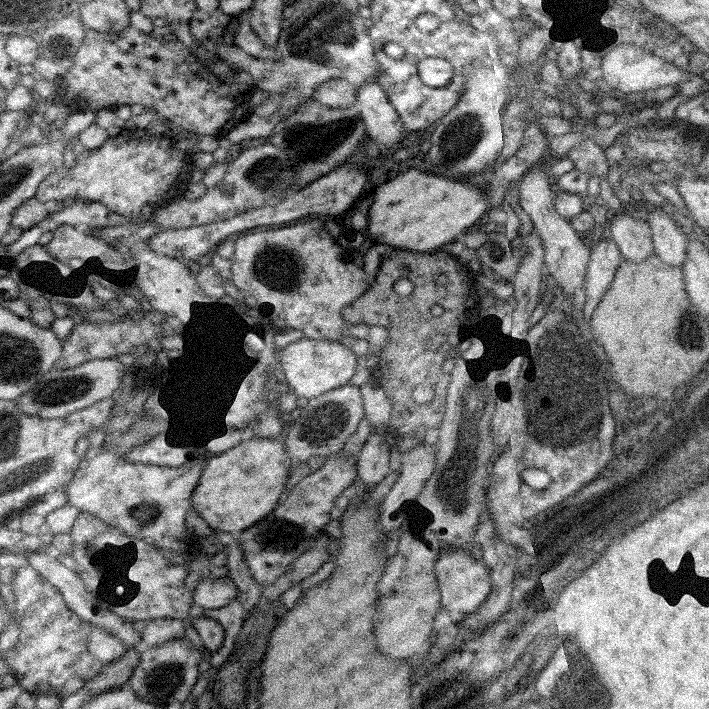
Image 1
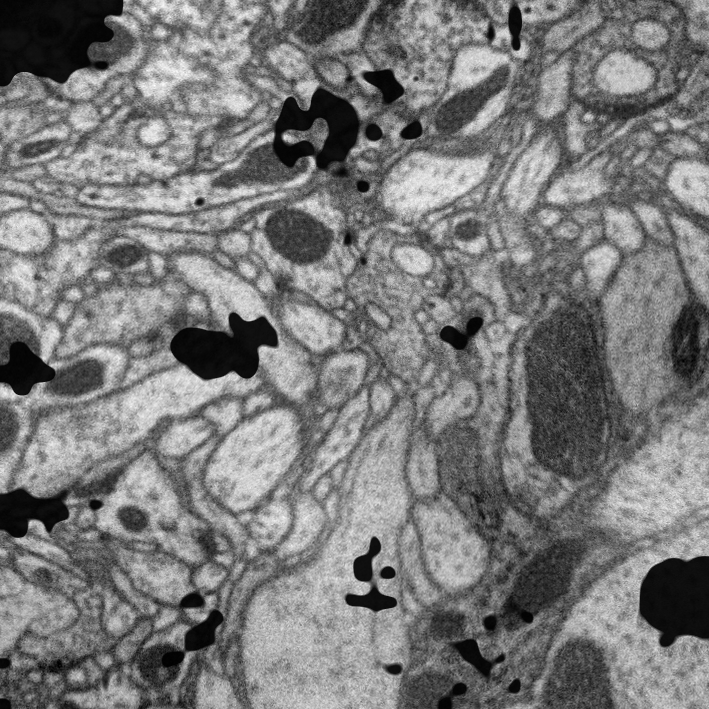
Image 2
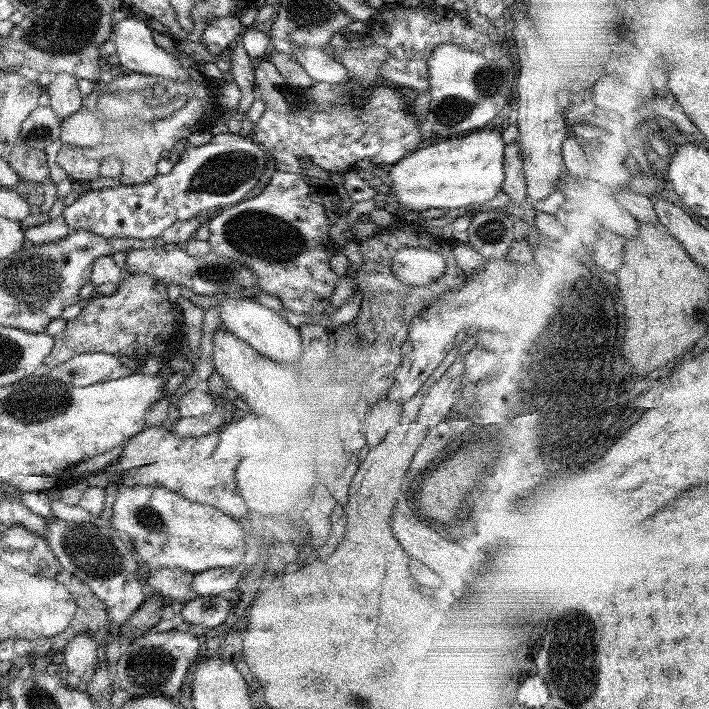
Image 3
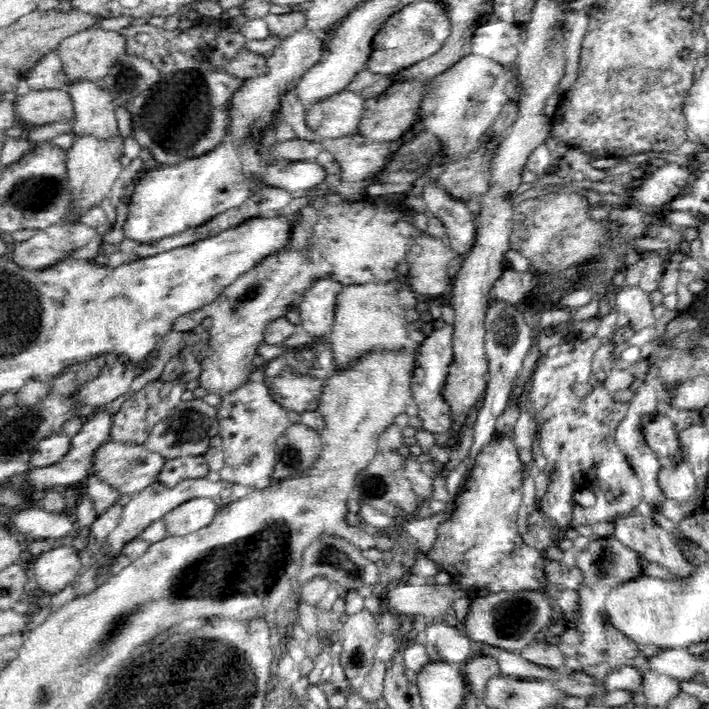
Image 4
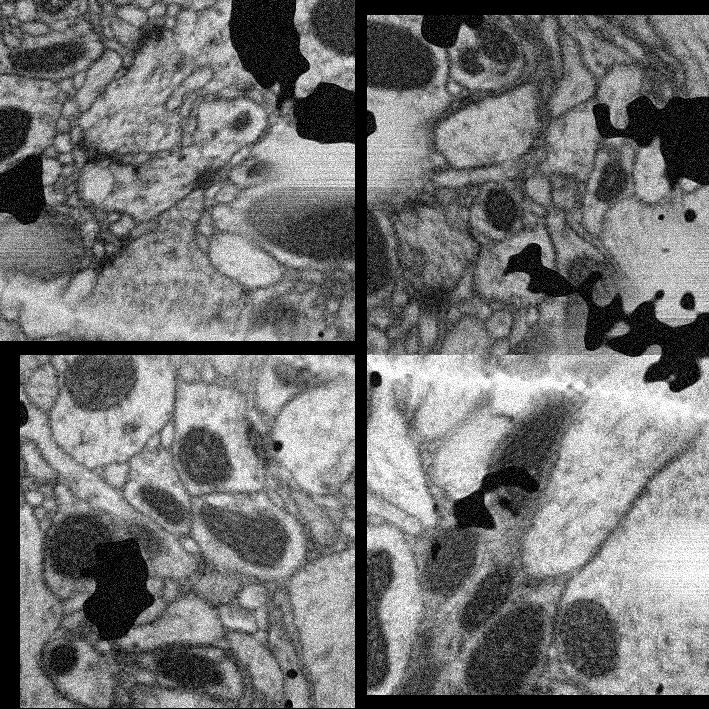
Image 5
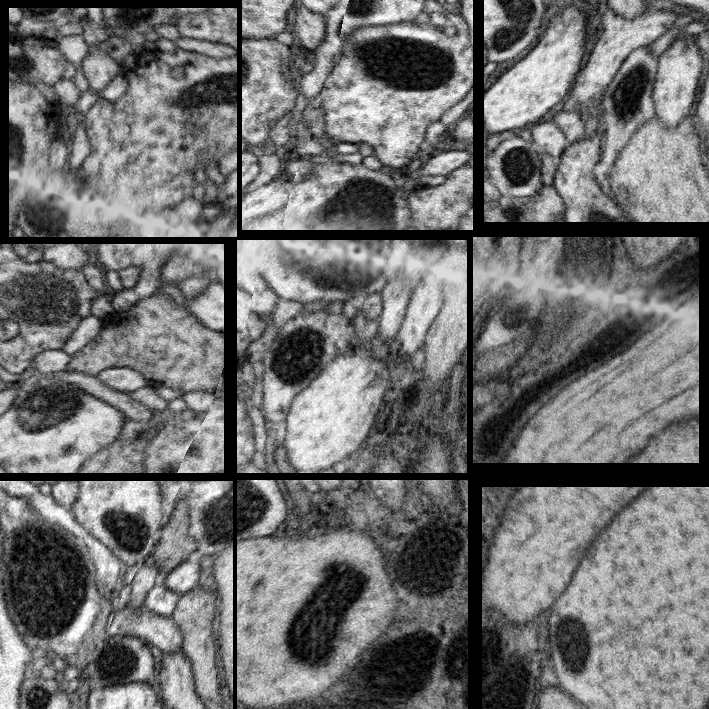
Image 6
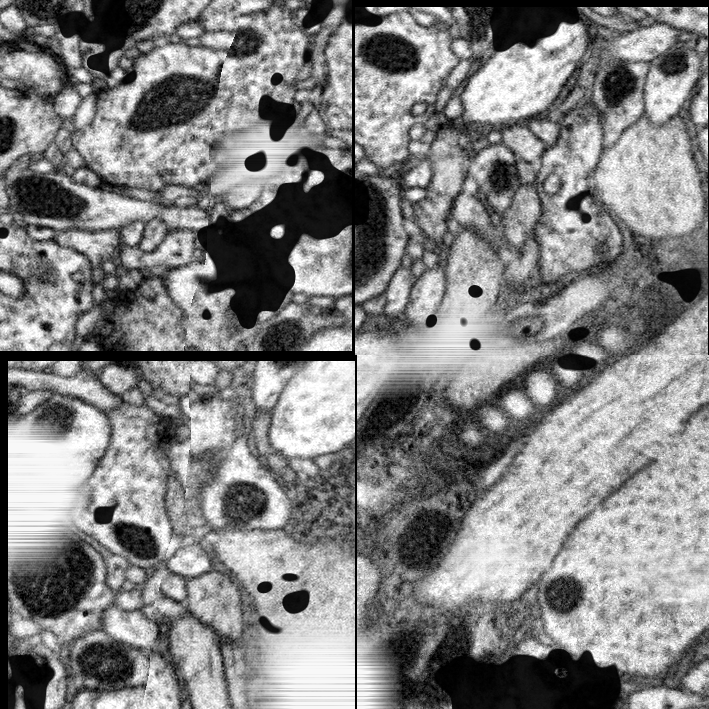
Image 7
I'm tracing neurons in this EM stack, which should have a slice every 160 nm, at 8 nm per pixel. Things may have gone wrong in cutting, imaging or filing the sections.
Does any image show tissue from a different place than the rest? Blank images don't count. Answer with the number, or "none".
4

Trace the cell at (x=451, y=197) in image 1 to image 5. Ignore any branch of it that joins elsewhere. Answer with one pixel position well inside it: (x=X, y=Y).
(x=496, y=131)

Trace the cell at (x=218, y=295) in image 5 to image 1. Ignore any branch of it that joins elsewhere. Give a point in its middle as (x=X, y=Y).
(x=89, y=341)

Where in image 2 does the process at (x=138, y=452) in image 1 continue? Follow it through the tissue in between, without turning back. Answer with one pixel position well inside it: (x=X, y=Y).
(x=179, y=440)

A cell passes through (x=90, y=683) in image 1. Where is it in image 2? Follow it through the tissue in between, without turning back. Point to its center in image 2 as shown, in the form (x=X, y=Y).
(x=128, y=647)

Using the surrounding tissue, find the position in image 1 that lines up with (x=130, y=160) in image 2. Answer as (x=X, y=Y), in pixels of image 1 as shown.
(x=130, y=177)

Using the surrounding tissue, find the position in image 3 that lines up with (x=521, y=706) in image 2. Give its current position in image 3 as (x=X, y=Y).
(x=531, y=677)

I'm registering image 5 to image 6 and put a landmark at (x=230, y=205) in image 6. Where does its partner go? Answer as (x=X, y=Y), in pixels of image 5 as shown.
(x=229, y=144)

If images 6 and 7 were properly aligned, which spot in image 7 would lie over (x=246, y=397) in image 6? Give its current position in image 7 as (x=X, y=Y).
(x=230, y=392)

